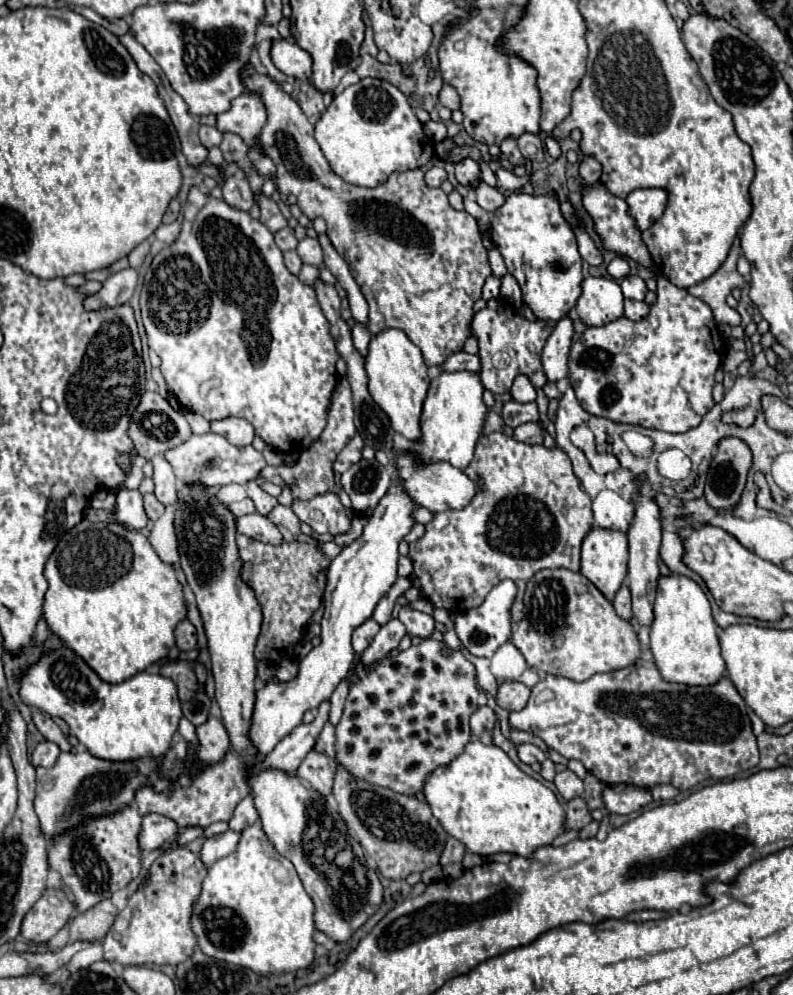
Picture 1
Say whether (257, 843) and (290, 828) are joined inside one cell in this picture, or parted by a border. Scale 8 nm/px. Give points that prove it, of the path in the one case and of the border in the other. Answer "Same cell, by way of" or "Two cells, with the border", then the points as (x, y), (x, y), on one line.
Two cells, with the border (260, 821), (263, 832), (274, 846), (276, 853), (292, 862), (303, 883), (305, 892), (311, 897), (315, 905)

